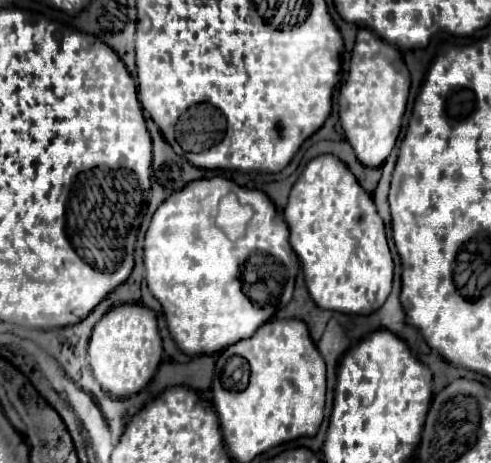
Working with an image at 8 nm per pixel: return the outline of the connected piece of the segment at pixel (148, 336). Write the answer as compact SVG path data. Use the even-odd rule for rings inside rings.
M142 303L118 305L110 309L92 330L88 359L96 381L112 397L122 399L144 389L162 359L162 337L158 331L156 313Z

